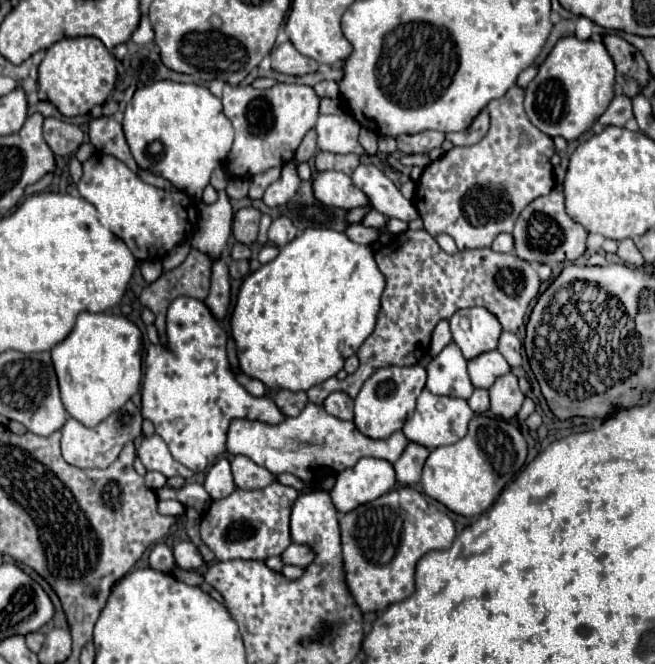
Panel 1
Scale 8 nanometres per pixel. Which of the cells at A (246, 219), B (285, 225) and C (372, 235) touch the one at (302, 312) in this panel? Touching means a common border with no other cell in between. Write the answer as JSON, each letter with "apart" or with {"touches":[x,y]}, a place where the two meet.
{"A":"apart","B":{"touches":[289,241]},"C":{"touches":[356,242]}}

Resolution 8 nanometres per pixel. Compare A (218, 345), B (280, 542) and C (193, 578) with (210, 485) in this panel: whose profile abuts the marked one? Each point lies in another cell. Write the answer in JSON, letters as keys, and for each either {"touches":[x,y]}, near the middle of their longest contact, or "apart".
{"A":{"touches":[213,463]},"B":{"touches":[225,496]},"C":"apart"}

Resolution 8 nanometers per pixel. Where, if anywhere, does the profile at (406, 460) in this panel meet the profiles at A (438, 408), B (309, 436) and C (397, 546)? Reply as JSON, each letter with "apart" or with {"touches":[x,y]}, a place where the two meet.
{"A":{"touches":[420,443]},"B":{"touches":[402,452]},"C":{"touches":[406,485]}}

